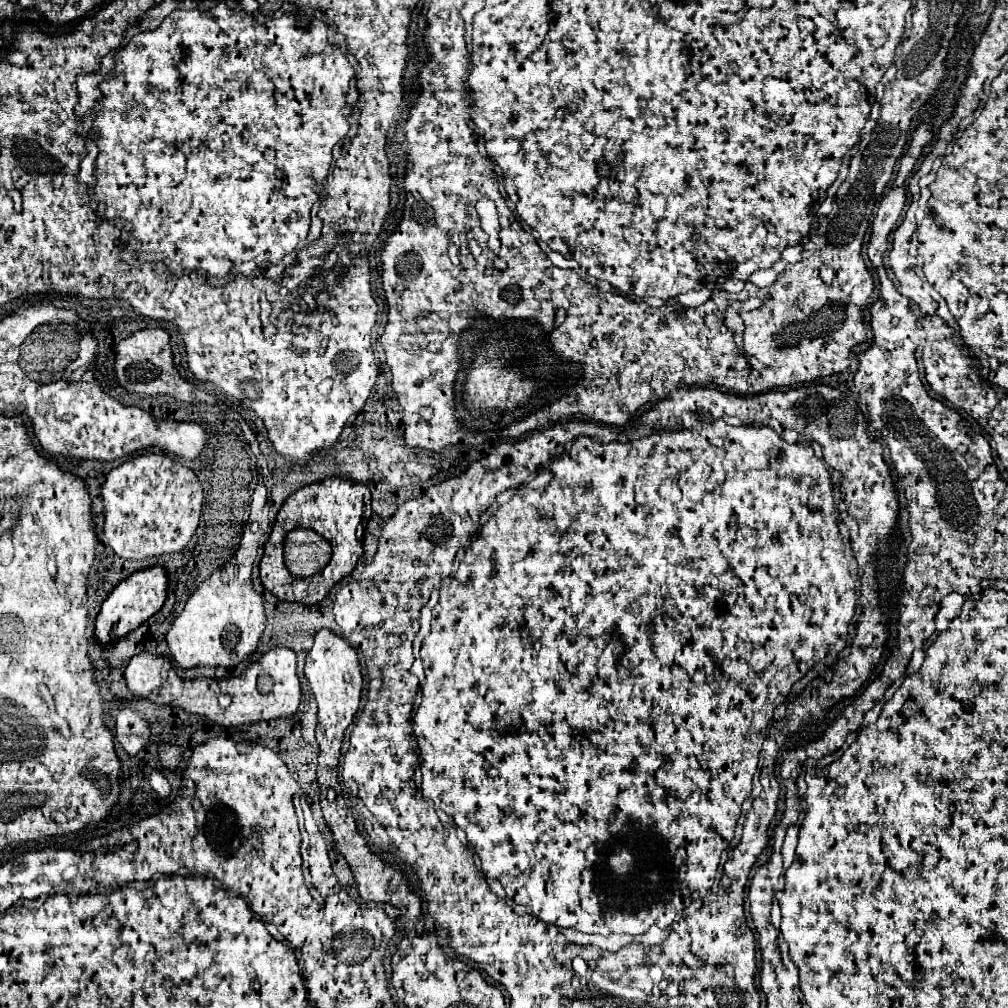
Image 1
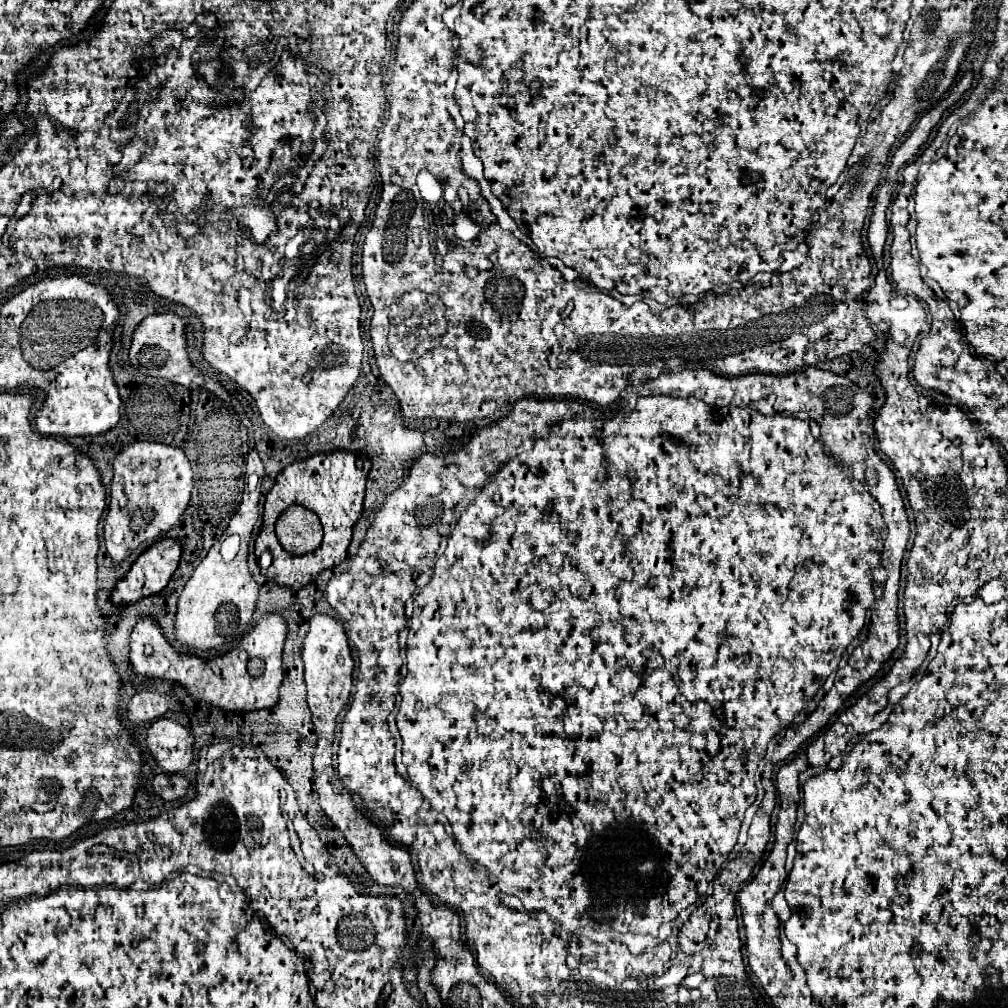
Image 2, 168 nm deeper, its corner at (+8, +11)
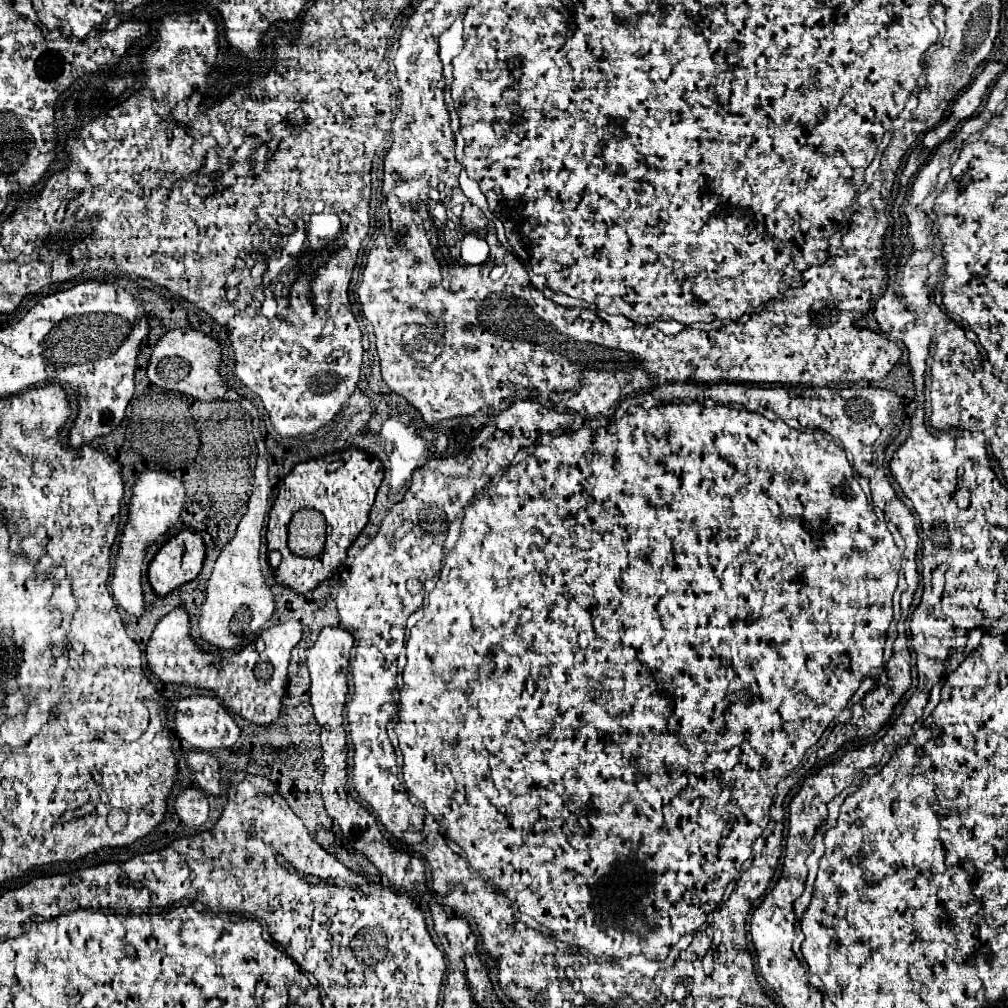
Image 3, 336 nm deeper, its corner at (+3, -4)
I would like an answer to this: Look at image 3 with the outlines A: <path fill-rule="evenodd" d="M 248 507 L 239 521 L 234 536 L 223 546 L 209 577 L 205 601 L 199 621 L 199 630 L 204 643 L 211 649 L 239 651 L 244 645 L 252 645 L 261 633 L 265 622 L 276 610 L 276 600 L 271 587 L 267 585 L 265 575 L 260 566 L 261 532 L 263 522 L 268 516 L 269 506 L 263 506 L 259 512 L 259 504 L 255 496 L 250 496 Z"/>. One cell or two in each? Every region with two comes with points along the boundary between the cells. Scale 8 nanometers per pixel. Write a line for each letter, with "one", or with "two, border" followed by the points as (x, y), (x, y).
A: one

